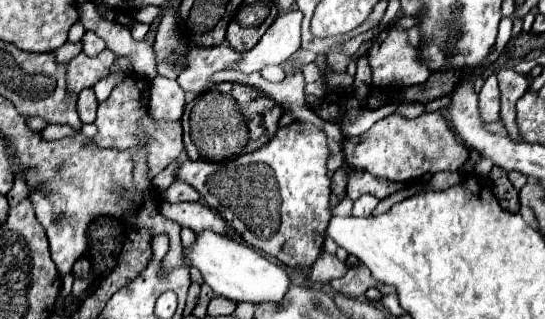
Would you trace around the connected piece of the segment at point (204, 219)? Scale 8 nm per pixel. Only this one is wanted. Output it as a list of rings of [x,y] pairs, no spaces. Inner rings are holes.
[[[163,201],[159,205],[159,213],[165,219],[179,223],[179,227],[189,227],[197,235],[203,231],[213,231],[213,233],[219,233],[227,239],[235,239],[235,231],[227,225],[227,221],[223,217],[219,217],[219,213],[207,205]]]

